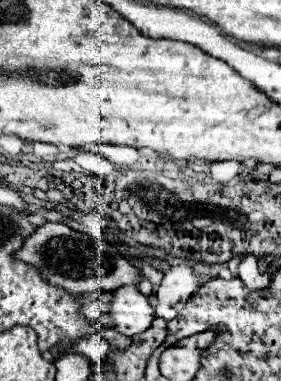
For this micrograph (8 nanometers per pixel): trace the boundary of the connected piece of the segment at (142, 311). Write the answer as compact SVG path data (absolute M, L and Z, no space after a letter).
M125 286L113 292L111 316L117 322L117 332L125 336L135 336L145 332L153 324L155 308L149 304L147 296L139 292L137 286Z

